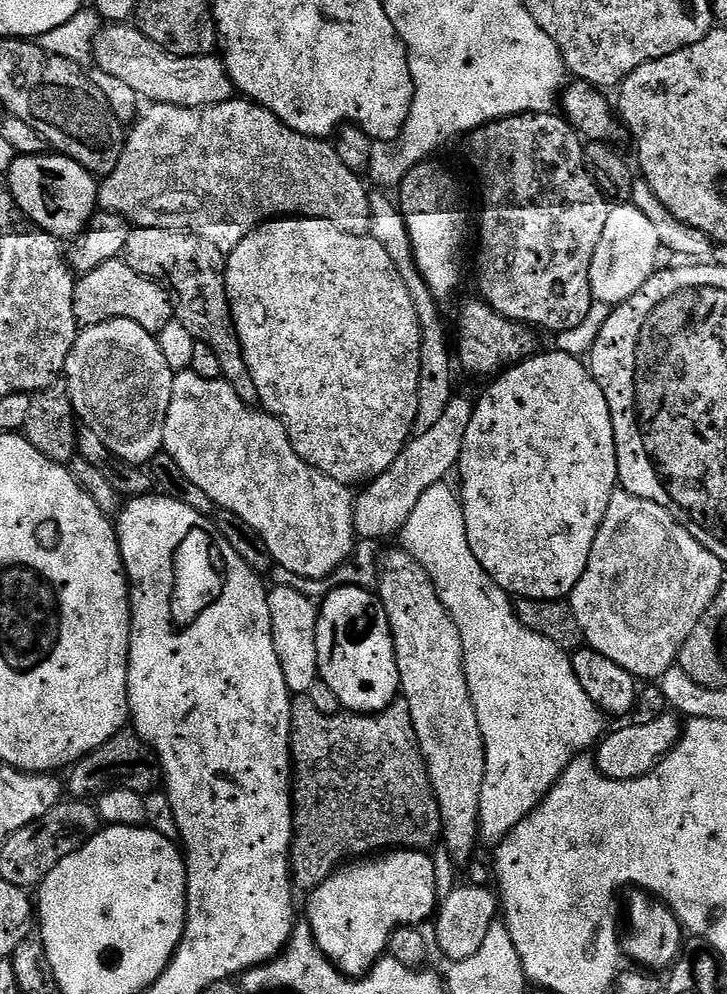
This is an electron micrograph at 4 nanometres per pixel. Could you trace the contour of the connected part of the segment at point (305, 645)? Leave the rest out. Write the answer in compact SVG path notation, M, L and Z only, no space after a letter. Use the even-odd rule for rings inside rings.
M273 587L268 594L272 615L272 637L278 662L282 662L282 674L293 696L307 696L318 682L318 618L320 613L313 599L298 590Z

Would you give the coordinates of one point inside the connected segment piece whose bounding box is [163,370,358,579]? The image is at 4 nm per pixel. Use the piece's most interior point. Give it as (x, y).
(243, 460)

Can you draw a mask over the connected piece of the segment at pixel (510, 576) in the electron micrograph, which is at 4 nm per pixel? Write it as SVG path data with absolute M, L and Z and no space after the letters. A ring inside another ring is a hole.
M557 350L543 352L499 373L489 383L493 384L485 390L484 397L475 401L476 409L470 418L470 427L466 430L466 442L462 442L462 454L458 465L458 477L460 476L458 495L460 505L464 507L466 538L470 542L470 550L474 550L474 558L478 558L482 570L490 574L492 584L501 593L526 600L564 600L571 597L574 586L578 586L586 570L586 562L590 562L590 550L594 546L594 538L602 526L602 518L606 514L606 506L610 506L610 498L618 491L620 475L614 426L606 394L602 394L598 382L583 359Z

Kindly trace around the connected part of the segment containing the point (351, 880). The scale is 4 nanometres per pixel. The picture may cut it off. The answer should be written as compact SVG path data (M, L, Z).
M388 850L337 868L330 878L326 878L326 882L310 893L307 900L306 922L312 928L317 948L339 972L359 978L367 974L387 953L390 938L397 930L423 925L423 920L428 915L429 919L437 911L435 862L427 851Z

